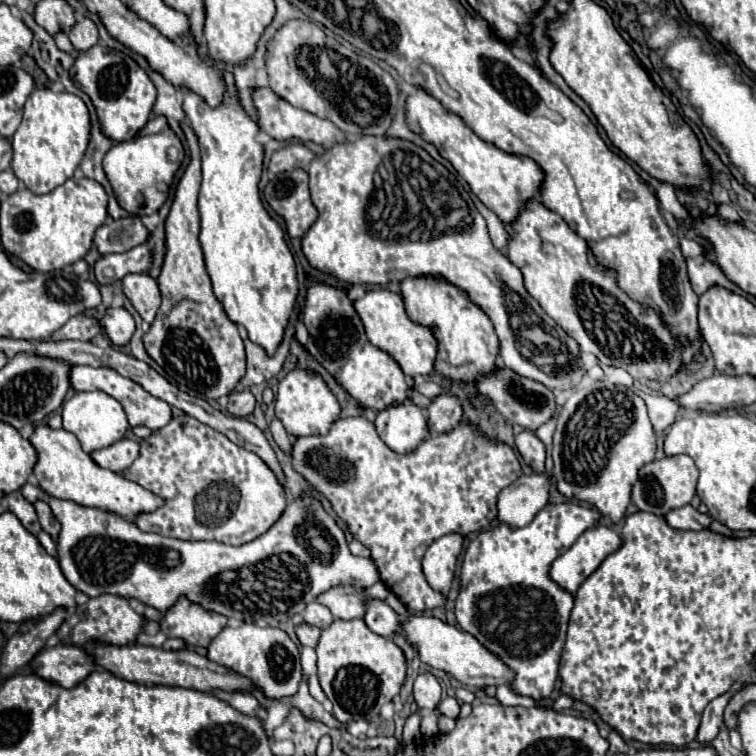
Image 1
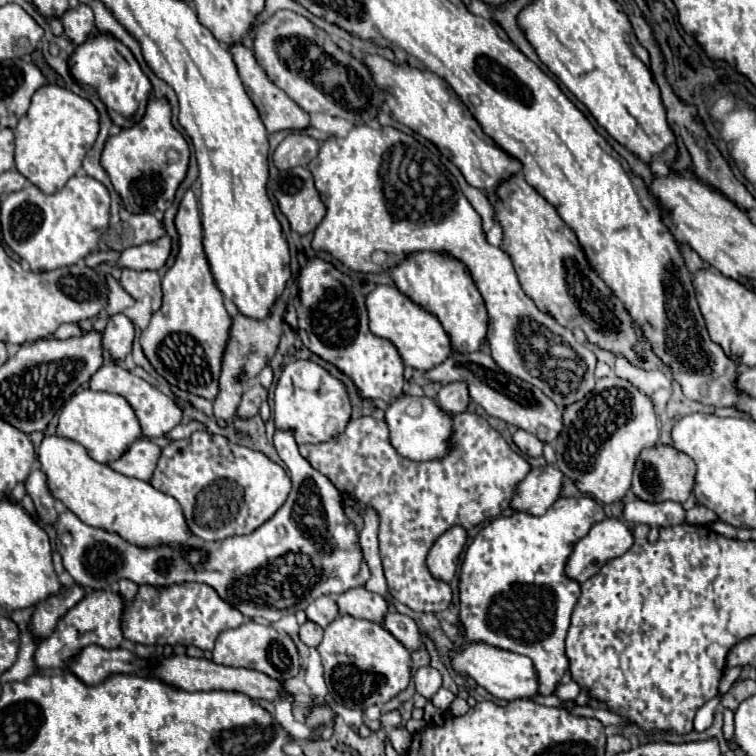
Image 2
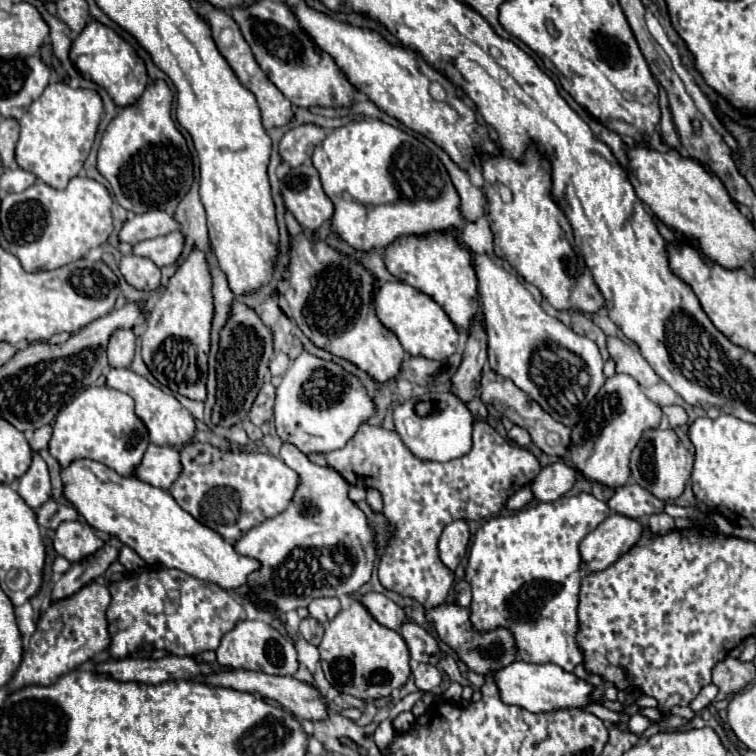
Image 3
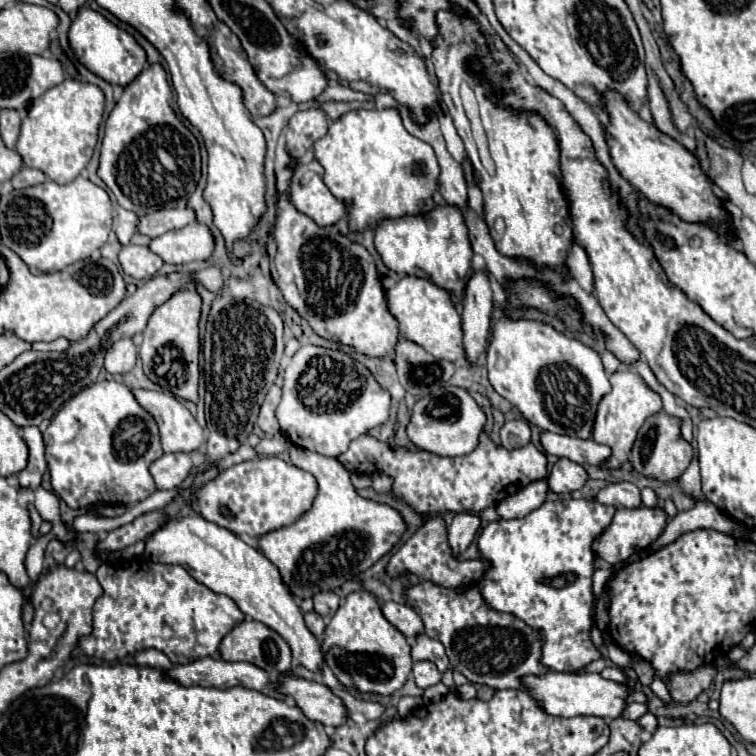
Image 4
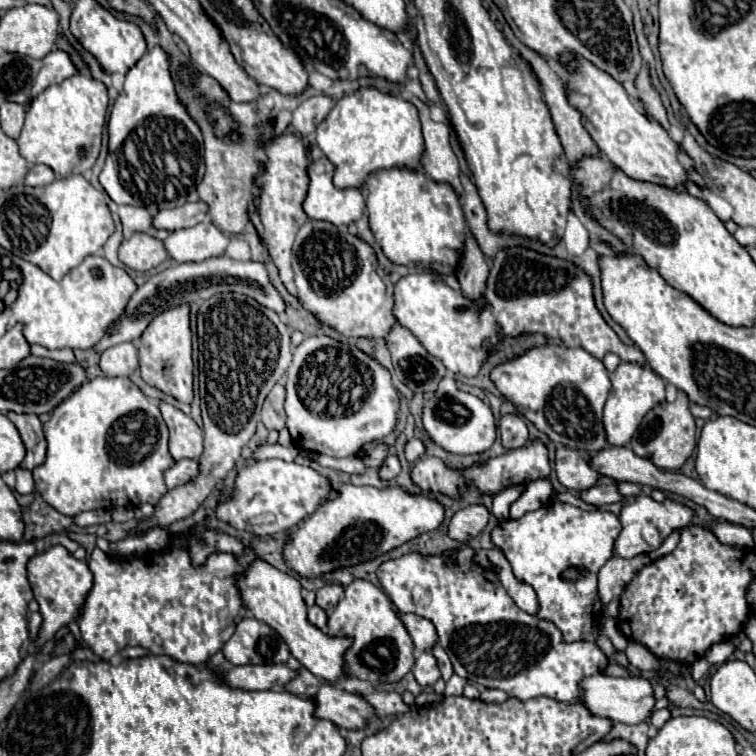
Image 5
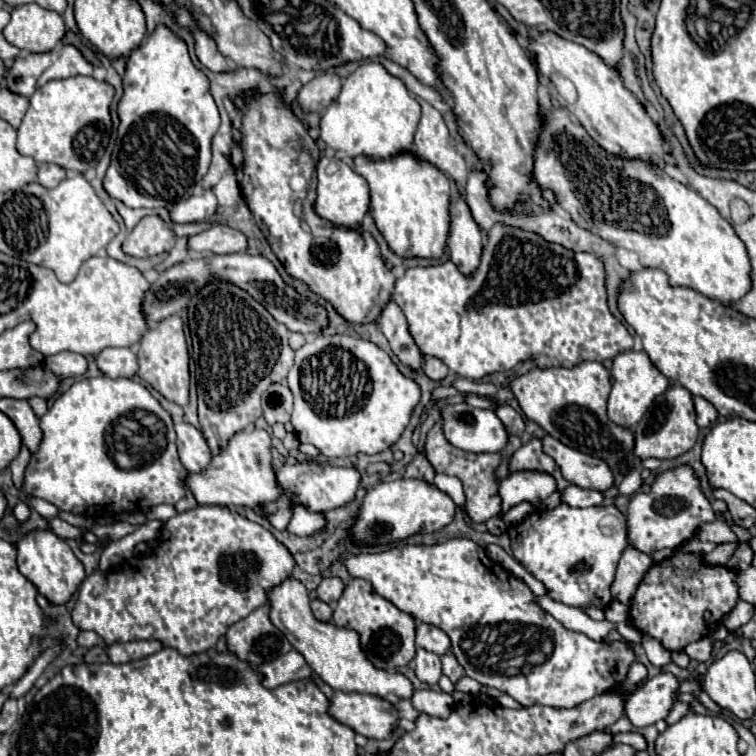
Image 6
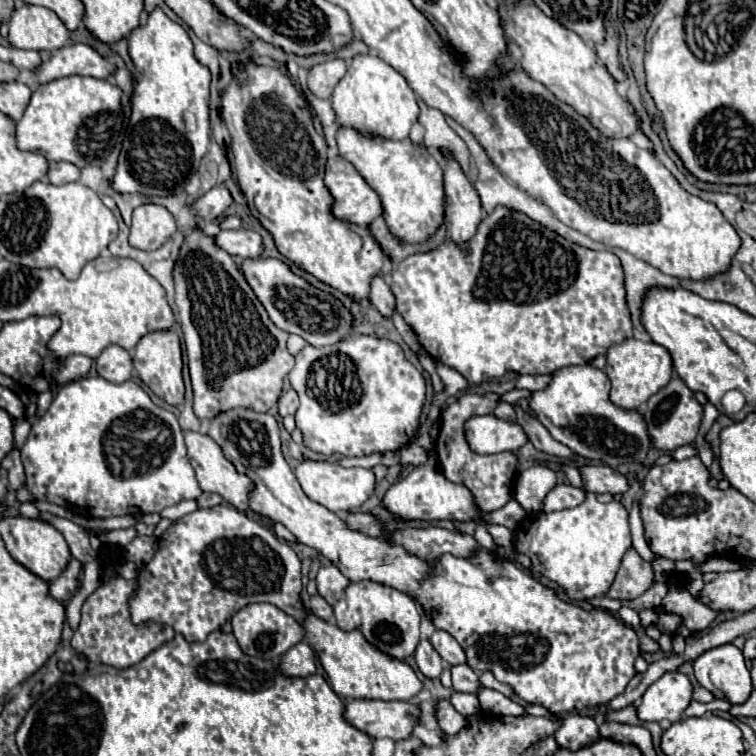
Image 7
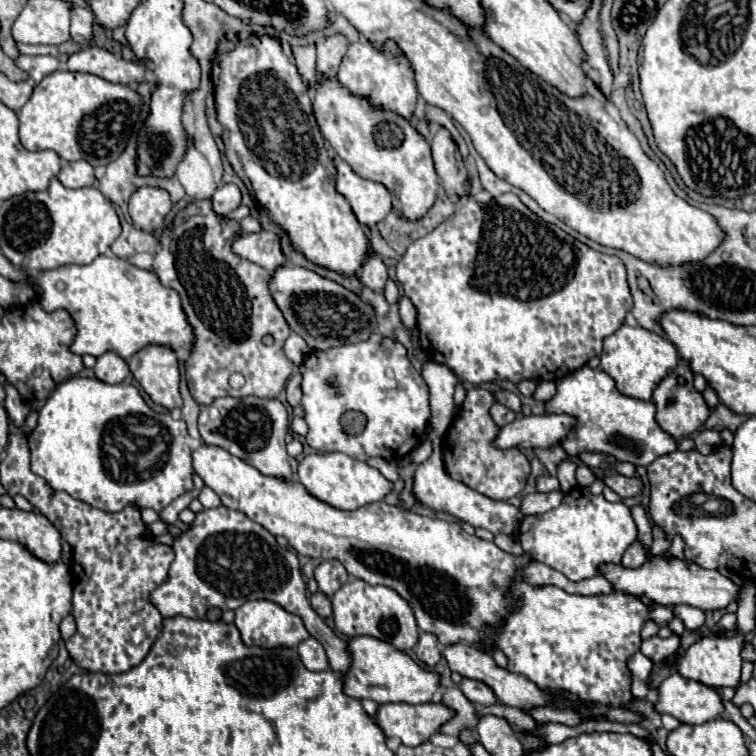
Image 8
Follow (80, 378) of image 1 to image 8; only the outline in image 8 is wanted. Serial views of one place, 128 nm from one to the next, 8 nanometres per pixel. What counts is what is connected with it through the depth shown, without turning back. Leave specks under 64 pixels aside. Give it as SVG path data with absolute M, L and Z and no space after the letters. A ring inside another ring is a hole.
M202 444L192 452L194 472L204 480L208 488L212 488L222 504L230 510L244 512L250 520L264 526L274 536L286 536L292 548L298 554L310 558L324 560L340 560L348 574L362 578L368 584L382 584L396 590L414 610L418 620L418 628L434 634L442 646L466 640L472 646L478 646L482 640L482 626L496 626L498 620L510 610L510 600L506 598L506 590L510 588L510 580L514 576L516 566L524 566L530 556L514 556L500 550L494 542L486 542L474 534L466 534L458 522L446 522L438 518L426 518L402 510L398 506L390 506L386 502L374 502L362 506L352 512L336 510L326 502L310 496L306 488L302 488L296 480L278 480L272 476L262 476L254 466L242 462L220 446Z

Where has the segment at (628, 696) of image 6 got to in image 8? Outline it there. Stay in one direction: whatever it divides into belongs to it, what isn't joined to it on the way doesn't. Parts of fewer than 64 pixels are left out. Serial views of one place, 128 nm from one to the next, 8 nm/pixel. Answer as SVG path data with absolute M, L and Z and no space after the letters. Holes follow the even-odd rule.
M672 672L658 686L658 700L654 708L660 714L670 714L684 724L704 724L720 716L724 710L718 690L688 680L678 672Z

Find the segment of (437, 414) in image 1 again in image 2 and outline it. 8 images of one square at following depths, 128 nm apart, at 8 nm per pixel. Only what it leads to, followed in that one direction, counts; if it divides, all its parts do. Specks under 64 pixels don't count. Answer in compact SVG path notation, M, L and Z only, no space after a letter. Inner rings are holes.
M454 382L454 384L442 386L438 396L436 396L436 402L450 416L464 412L468 408L468 402L470 402L470 396L466 392L466 384Z

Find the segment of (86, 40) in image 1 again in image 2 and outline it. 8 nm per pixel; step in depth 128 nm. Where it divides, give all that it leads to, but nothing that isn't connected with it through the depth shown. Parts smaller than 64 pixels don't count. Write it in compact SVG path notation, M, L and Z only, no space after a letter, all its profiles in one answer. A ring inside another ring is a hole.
M80 4L78 10L68 10L62 16L62 24L64 24L64 34L74 44L84 44L94 32L94 14L88 6Z

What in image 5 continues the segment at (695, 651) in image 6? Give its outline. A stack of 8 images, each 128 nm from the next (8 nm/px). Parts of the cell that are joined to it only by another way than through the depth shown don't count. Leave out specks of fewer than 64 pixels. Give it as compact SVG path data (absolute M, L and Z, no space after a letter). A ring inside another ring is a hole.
M726 640L726 642L722 642L722 644L714 644L714 648L710 648L710 652L706 652L706 660L708 660L710 664L724 664L734 652L736 652L734 642Z

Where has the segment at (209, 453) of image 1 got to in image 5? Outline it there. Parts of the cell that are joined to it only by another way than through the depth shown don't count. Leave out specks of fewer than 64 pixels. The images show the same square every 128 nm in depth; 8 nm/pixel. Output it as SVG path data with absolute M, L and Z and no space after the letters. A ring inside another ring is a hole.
M262 460L242 468L236 474L232 496L220 500L214 512L218 520L230 524L240 532L274 536L276 532L286 532L296 526L300 520L310 516L318 508L318 504L332 496L334 492L328 478L320 476L314 468L284 460Z

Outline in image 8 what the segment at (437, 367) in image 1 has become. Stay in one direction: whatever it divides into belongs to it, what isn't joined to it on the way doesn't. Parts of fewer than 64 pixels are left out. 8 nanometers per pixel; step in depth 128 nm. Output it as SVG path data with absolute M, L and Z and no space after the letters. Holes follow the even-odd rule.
M338 80L320 82L320 88L316 90L316 96L314 96L314 114L322 130L322 136L330 142L336 154L344 162L348 162L358 176L384 184L388 192L392 194L394 210L398 210L402 218L416 222L424 214L428 214L428 210L436 202L440 184L438 184L438 176L430 156L430 146L410 126L408 120L402 120L400 116L394 116L390 112L382 112L380 108L370 108L368 100L350 96L350 92L346 92L346 88L338 84ZM388 122L394 122L404 132L404 140L396 148L386 148L376 144L378 126Z

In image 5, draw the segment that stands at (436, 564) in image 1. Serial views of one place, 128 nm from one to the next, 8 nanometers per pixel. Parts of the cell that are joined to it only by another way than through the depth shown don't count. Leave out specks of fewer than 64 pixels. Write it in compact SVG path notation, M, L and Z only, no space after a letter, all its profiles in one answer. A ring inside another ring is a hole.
M466 506L460 512L456 512L448 526L448 536L456 542L468 544L472 538L476 538L484 526L488 524L490 512L484 506Z

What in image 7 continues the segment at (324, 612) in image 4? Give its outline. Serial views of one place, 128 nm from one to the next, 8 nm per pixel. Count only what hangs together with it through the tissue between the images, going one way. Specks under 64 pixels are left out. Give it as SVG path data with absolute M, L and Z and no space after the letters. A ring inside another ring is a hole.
M330 564L330 566L326 566L326 568L322 566L318 570L316 584L318 584L318 594L332 606L340 600L346 586L350 584L350 580L334 564Z

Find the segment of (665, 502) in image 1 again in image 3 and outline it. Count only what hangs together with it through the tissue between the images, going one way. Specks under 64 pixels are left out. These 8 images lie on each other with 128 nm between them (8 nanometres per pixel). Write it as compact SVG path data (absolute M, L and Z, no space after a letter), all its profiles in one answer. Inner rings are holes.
M660 428L644 432L642 440L638 442L638 446L634 448L632 458L630 458L630 470L632 470L634 482L666 502L682 496L682 492L692 476L692 464L694 464L694 456L678 440L674 430L660 430Z

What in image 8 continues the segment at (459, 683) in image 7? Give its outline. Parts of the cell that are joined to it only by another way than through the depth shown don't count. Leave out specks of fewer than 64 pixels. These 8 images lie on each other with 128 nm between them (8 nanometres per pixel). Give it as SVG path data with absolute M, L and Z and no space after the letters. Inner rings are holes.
M462 678L462 682L460 682L460 690L462 690L464 696L466 696L470 702L474 702L474 704L486 704L486 706L492 706L492 704L498 702L496 696L494 696L494 692L492 692L486 684L482 684L480 680Z

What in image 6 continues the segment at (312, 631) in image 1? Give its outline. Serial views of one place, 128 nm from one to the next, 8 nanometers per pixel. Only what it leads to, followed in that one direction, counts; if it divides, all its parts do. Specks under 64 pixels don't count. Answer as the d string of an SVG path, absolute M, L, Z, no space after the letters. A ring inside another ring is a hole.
M312 600L312 612L314 612L314 618L320 620L320 622L332 622L332 608L328 604L324 604L322 600Z

